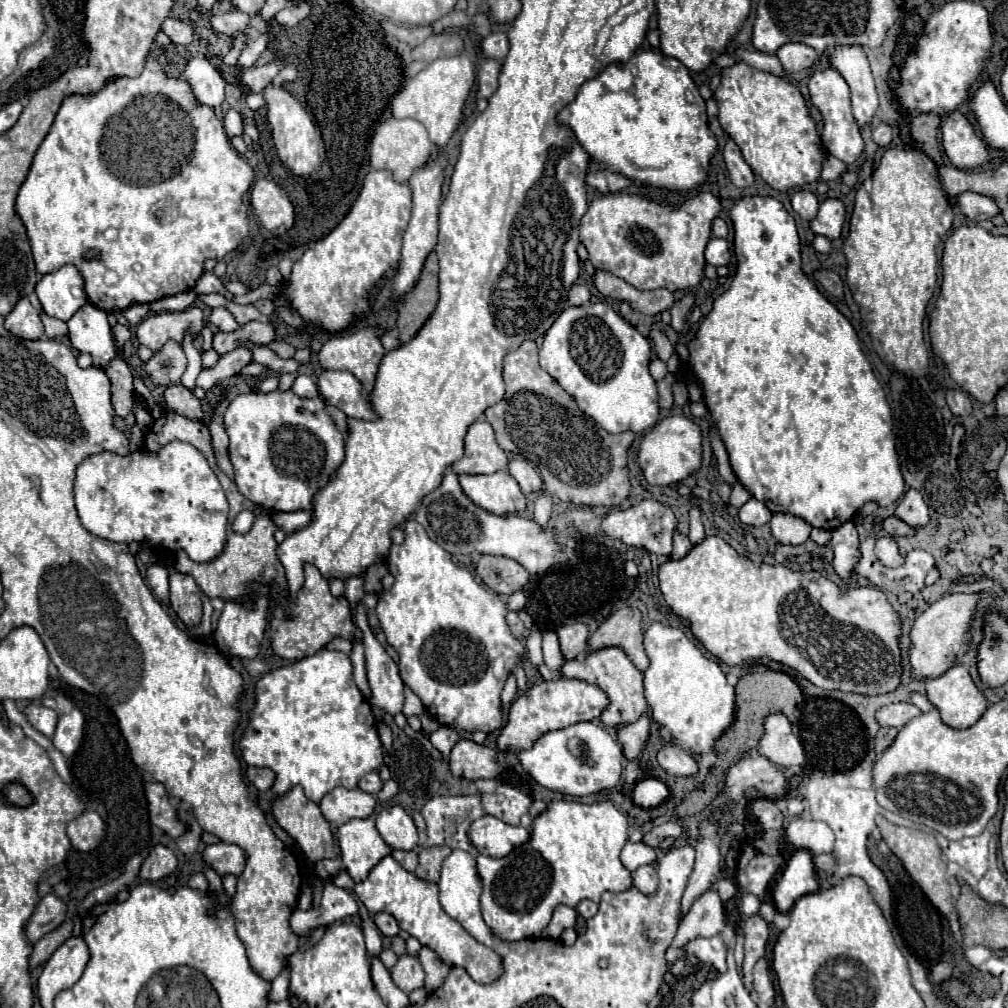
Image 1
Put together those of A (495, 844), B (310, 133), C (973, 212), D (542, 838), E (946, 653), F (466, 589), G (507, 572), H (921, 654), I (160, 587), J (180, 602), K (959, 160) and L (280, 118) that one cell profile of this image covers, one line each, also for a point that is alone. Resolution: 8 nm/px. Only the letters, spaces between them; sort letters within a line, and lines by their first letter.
A
B L
C
D
E H
F
G
I
J
K

